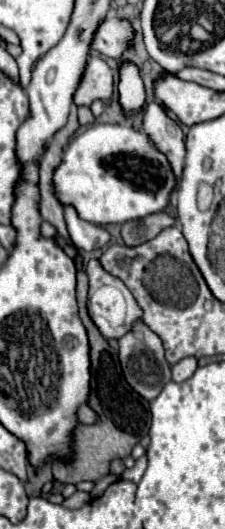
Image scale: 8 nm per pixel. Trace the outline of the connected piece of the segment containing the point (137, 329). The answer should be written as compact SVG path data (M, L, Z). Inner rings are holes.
M136 320L132 324L132 330L126 332L120 340L118 340L118 360L122 366L122 374L126 378L126 382L130 384L130 388L134 392L138 392L144 400L152 400L156 398L156 394L160 394L160 390L172 380L170 378L170 364L164 358L164 346L158 334L154 334L142 320Z

